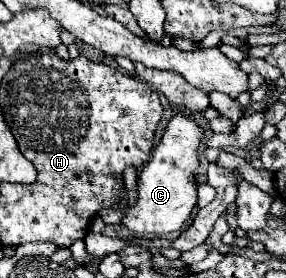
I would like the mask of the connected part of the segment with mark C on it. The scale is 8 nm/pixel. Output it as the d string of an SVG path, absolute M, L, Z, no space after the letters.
M175 114L163 134L161 144L155 148L149 164L137 178L137 202L129 206L121 224L139 236L165 236L179 232L197 204L197 184L189 178L199 168L197 146L201 144L201 128L185 114Z

